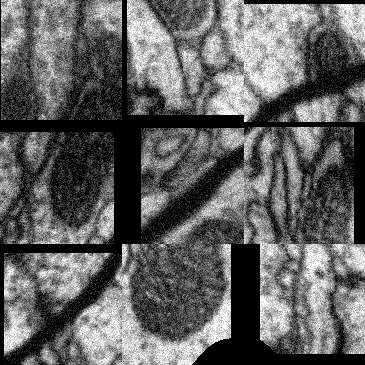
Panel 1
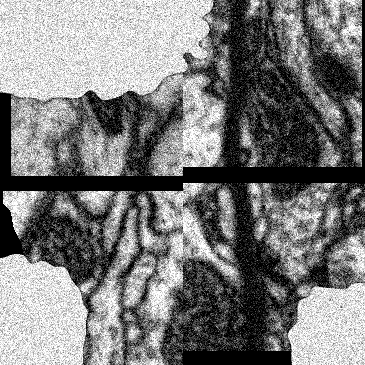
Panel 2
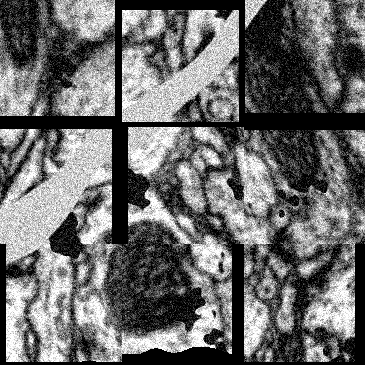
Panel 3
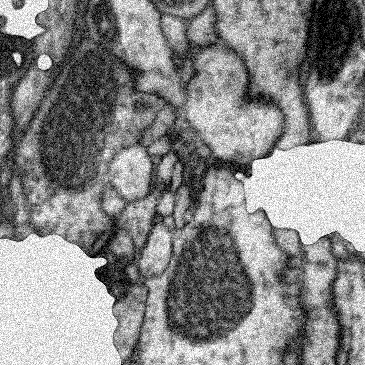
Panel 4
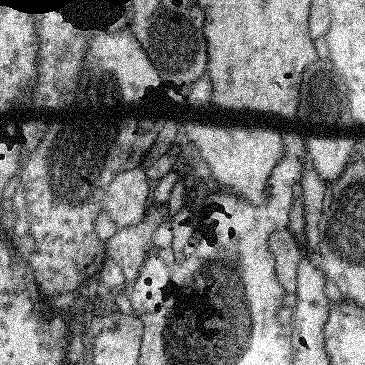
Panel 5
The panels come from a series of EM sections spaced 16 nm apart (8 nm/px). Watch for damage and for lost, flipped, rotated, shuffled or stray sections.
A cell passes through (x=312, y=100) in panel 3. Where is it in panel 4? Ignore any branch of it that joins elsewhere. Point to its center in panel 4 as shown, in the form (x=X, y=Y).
(x=91, y=109)

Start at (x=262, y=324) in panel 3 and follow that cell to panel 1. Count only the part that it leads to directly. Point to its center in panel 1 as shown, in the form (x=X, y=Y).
(x=98, y=326)

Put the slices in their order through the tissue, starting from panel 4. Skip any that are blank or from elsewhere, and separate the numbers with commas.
4, 5, 1, 2, 3

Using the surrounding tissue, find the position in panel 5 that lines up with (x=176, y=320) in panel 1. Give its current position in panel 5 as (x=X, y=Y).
(x=205, y=358)

